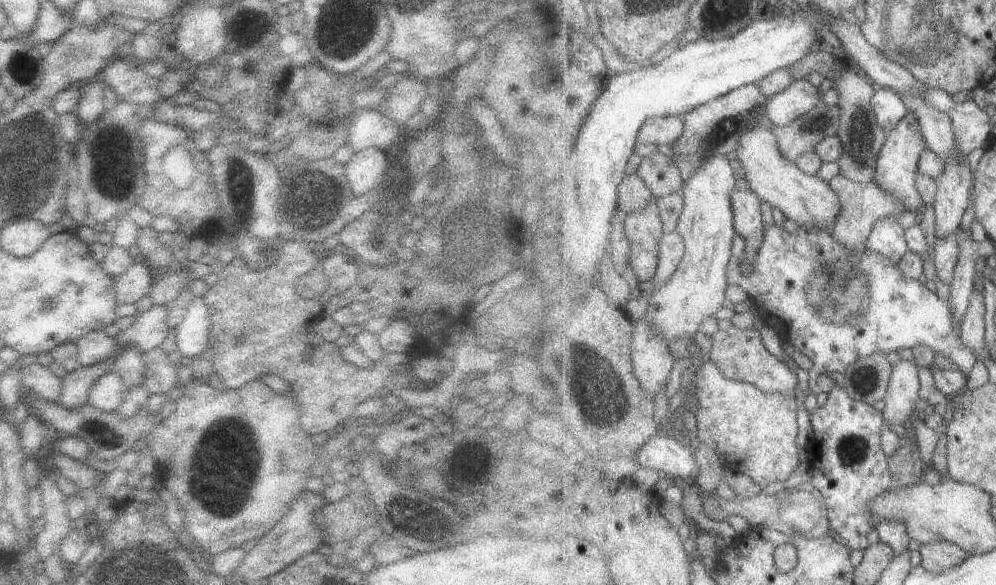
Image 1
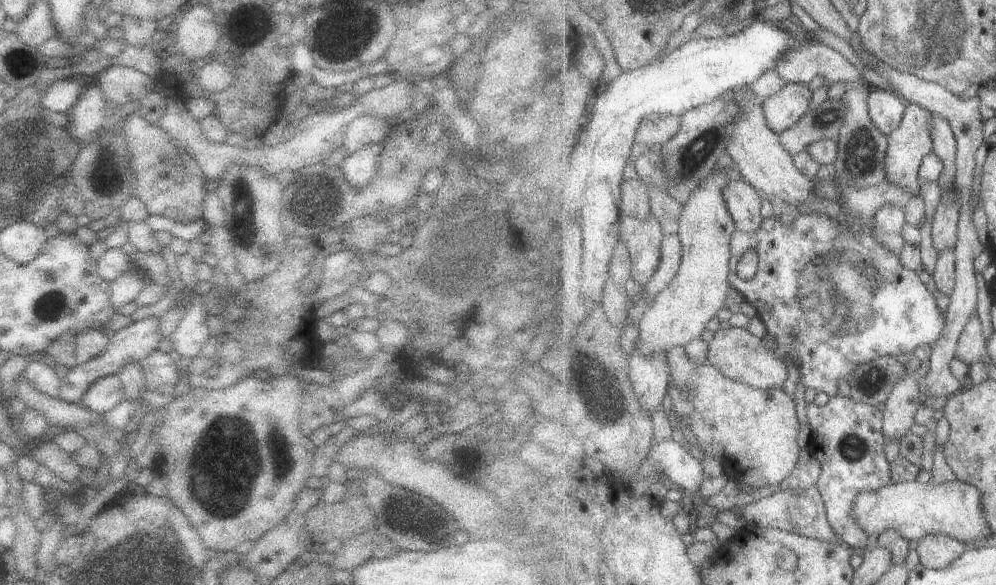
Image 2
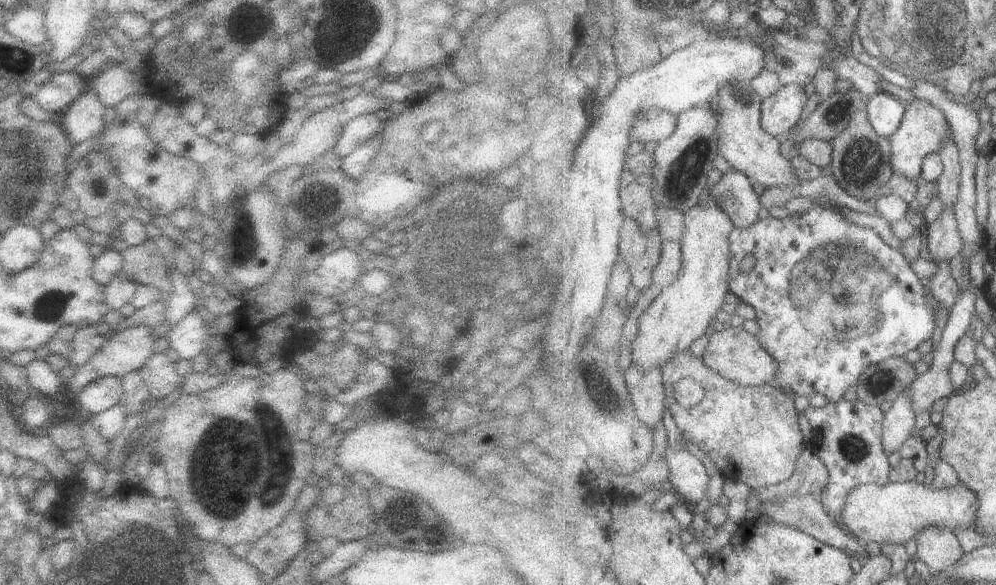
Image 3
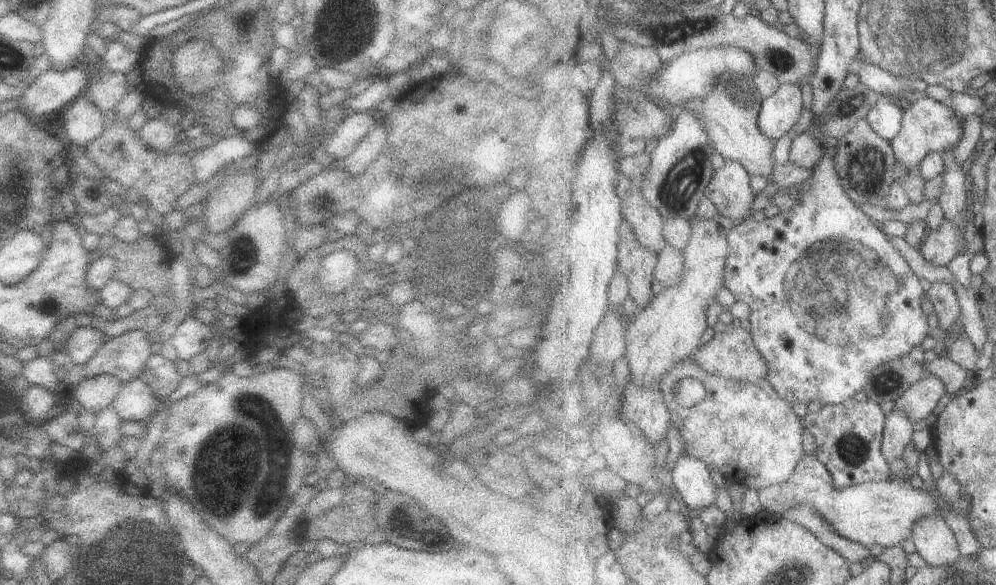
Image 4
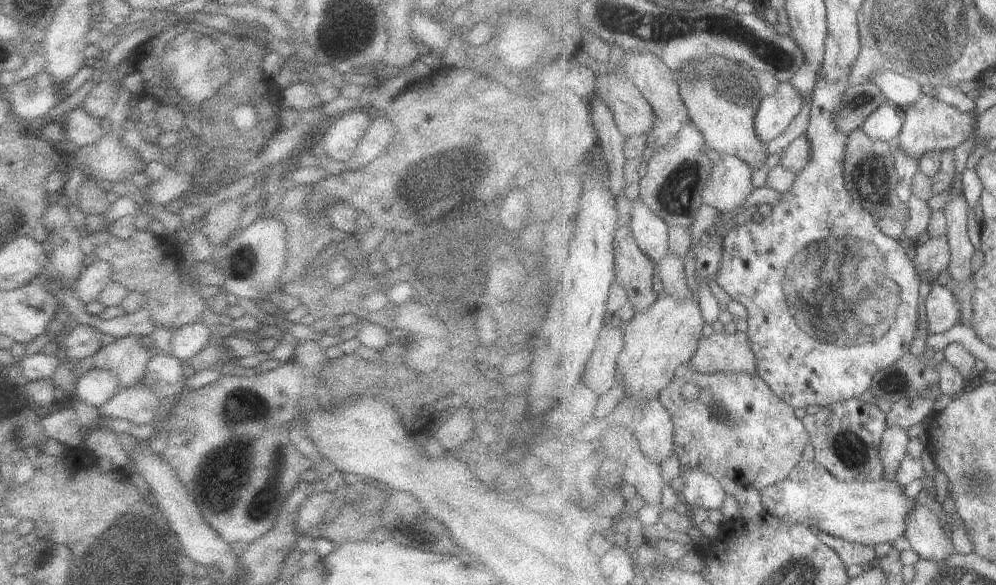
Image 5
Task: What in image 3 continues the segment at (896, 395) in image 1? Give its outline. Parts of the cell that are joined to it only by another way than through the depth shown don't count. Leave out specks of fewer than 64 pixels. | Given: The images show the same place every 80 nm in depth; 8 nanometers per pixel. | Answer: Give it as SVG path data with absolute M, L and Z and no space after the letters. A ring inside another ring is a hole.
M908 387L893 402L884 418L884 451L889 455L898 452L899 448L913 436L915 428L915 411L912 399L908 396Z

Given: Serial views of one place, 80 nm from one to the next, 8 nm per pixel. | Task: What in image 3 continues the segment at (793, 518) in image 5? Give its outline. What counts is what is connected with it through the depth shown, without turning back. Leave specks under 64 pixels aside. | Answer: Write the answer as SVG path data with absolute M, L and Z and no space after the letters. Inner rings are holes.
M805 449L796 465L796 472L787 481L754 490L761 502L785 502L786 498L813 495L822 502L822 494L829 482L830 474L825 463L809 449ZM916 481L868 484L853 489L847 497L840 514L846 531L865 544L877 542L882 545L898 545L915 538L928 526L958 528L974 526L977 518L978 496L963 484L948 489L923 486Z

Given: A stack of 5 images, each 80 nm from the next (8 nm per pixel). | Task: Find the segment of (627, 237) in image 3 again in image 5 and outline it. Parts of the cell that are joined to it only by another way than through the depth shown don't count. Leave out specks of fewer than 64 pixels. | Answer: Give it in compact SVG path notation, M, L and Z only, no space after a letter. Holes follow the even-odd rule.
M625 220L615 242L621 242L621 284L627 291L629 301L637 312L645 312L660 298L653 288L656 263L637 244L634 228Z

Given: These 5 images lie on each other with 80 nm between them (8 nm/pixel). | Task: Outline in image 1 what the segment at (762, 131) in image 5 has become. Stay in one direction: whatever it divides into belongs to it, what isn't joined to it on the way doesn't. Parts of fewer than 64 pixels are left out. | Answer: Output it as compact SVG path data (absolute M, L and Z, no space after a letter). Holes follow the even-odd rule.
M808 78L793 81L783 92L772 96L766 106L765 119L775 126L791 125L819 104L819 88Z

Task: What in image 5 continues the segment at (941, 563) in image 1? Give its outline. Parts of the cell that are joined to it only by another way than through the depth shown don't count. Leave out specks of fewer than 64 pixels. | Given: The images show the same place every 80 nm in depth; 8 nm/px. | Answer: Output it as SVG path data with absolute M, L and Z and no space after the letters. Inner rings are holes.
M917 503L913 507L912 513L907 517L904 536L910 543L911 551L917 553L920 558L940 561L945 560L948 556L955 553L953 542L951 542L951 538L946 530L947 529L941 524L941 515L938 516L935 514L929 506Z

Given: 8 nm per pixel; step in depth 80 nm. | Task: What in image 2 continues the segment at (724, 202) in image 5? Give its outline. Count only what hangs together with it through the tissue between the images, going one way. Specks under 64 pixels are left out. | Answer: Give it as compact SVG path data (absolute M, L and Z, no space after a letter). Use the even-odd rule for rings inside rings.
M731 179L723 194L729 212L736 222L736 230L757 232L764 221L761 214L763 202L757 189L745 179Z

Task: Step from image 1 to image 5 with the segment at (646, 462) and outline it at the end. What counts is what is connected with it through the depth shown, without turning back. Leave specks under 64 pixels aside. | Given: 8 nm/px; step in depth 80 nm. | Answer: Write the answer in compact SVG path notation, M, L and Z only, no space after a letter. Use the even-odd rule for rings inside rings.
M702 468L680 470L679 476L683 480L684 487L678 497L689 508L701 507L709 511L719 509L729 495L720 480L703 472Z

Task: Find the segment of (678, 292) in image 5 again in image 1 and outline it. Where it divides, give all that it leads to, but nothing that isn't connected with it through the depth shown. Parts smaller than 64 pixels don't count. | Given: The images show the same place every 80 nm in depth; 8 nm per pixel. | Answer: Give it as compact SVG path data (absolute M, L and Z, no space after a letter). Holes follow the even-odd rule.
M676 230L663 235L661 239L661 266L659 266L657 274L651 279L651 284L655 288L661 288L676 273L685 251L685 241Z

